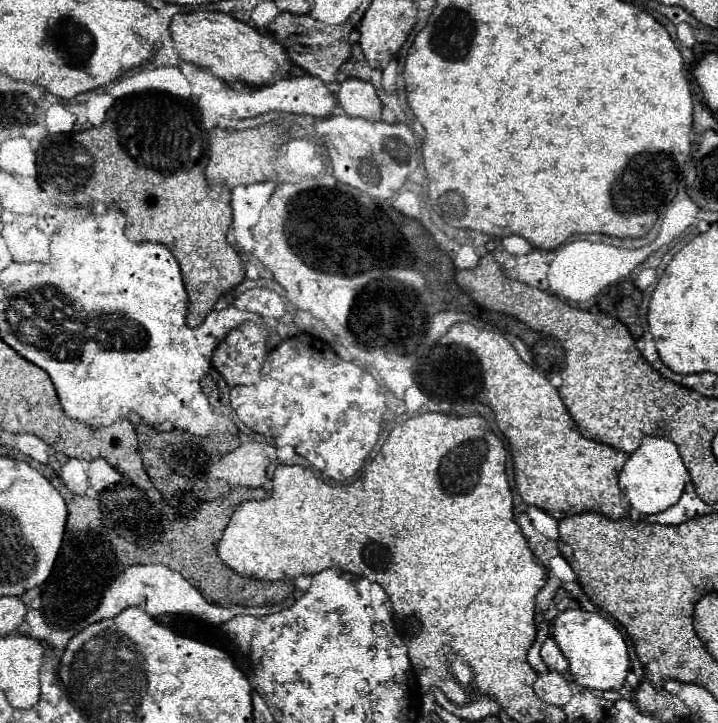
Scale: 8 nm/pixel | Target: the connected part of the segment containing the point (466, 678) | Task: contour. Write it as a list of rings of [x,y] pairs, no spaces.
[[[454,660],[452,668],[454,668],[454,674],[456,674],[456,678],[458,678],[462,684],[470,684],[470,682],[472,682],[472,670],[470,670],[470,668],[468,668],[464,662],[460,662],[460,660]]]

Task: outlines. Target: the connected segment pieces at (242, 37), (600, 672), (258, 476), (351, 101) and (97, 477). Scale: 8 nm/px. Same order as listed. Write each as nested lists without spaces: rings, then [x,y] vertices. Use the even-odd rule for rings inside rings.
[[[194,10],[176,14],[172,20],[172,40],[182,60],[210,70],[224,82],[246,82],[258,88],[276,82],[276,76],[284,78],[290,74],[292,60],[282,42],[268,34],[260,34],[256,28],[224,12]]]
[[[568,608],[564,610],[552,630],[552,638],[558,642],[562,654],[570,662],[570,674],[574,682],[596,688],[596,690],[620,690],[624,684],[624,678],[628,674],[628,654],[626,644],[618,630],[604,620],[596,612],[586,612],[582,608]]]
[[[268,442],[240,444],[210,468],[212,478],[222,478],[234,486],[260,488],[266,476],[268,462],[276,460],[276,448]]]
[[[348,78],[346,82],[342,82],[338,102],[348,116],[360,116],[366,120],[382,118],[382,100],[376,88],[366,80]]]
[[[96,458],[90,462],[88,468],[88,482],[90,486],[96,490],[96,492],[102,492],[104,488],[108,486],[114,486],[122,480],[120,472],[116,472],[114,468],[110,468],[110,465],[103,458]]]

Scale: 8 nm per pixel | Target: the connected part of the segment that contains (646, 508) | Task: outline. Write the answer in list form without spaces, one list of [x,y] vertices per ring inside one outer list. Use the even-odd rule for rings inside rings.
[[[646,436],[620,470],[620,488],[628,496],[632,508],[640,514],[658,514],[674,506],[680,500],[680,494],[684,492],[688,480],[690,476],[676,450],[676,444],[662,436]]]

